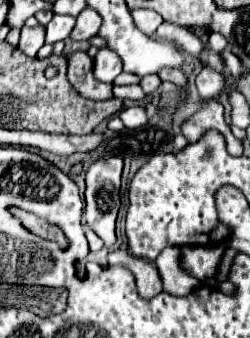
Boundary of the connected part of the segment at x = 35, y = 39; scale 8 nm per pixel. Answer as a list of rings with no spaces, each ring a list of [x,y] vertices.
[[[24,26],[22,28],[22,34],[20,34],[20,42],[18,42],[18,48],[30,56],[30,58],[36,58],[38,50],[44,46],[44,26],[38,26],[38,28],[28,28]]]

